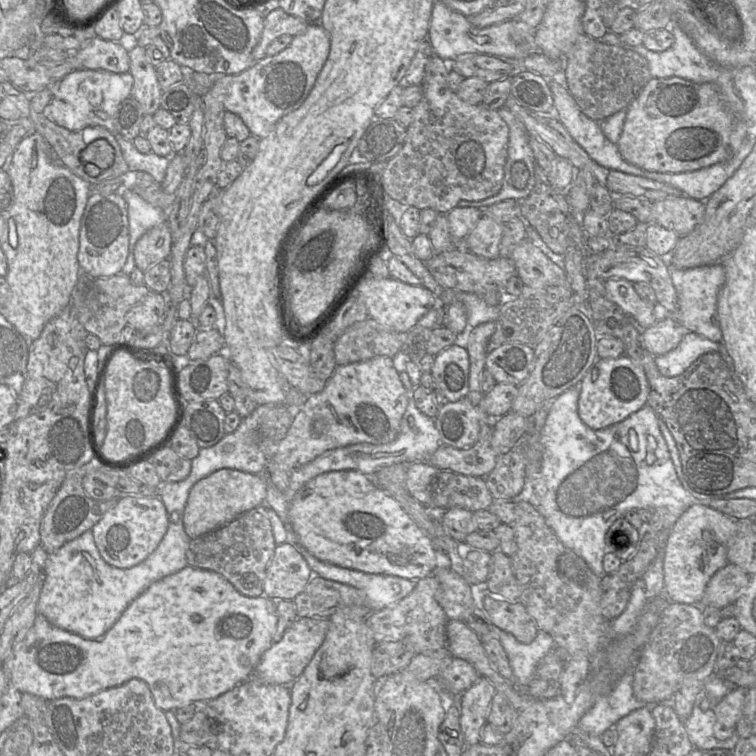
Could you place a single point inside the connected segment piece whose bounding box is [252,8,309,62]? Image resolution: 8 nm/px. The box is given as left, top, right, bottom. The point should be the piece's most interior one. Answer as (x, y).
(277, 23)

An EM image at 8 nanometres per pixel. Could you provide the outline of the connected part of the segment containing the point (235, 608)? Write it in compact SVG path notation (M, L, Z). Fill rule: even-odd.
M187 565L178 572L168 575L149 586L141 595L130 603L114 625L102 637L96 640L89 640L78 634L54 626L46 617L37 613L34 625L25 638L16 645L13 651L10 684L21 693L30 693L46 701L51 701L62 697L82 699L102 690L120 686L131 679L140 679L148 685L154 703L159 709L164 712L176 710L192 704L193 702L207 702L213 700L250 679L262 655L273 643L277 623L278 613L275 600L264 595L259 597L242 595L222 575L211 570L194 568Z

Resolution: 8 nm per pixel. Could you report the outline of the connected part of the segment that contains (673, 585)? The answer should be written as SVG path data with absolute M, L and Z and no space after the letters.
M701 503L692 505L678 518L665 547L664 590L669 602L702 602L709 580L728 563L728 541L737 532L736 520Z

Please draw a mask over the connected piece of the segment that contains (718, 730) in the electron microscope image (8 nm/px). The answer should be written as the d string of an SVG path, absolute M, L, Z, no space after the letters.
M745 688L731 690L714 706L716 721L713 732L717 740L729 739L736 730L747 691Z

